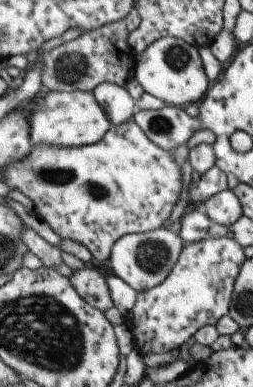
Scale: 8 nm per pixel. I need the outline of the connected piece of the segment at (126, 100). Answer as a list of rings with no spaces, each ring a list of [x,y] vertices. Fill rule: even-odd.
[[[102,83],[93,93],[113,119],[114,126],[131,121],[138,111],[132,95],[122,85]]]

